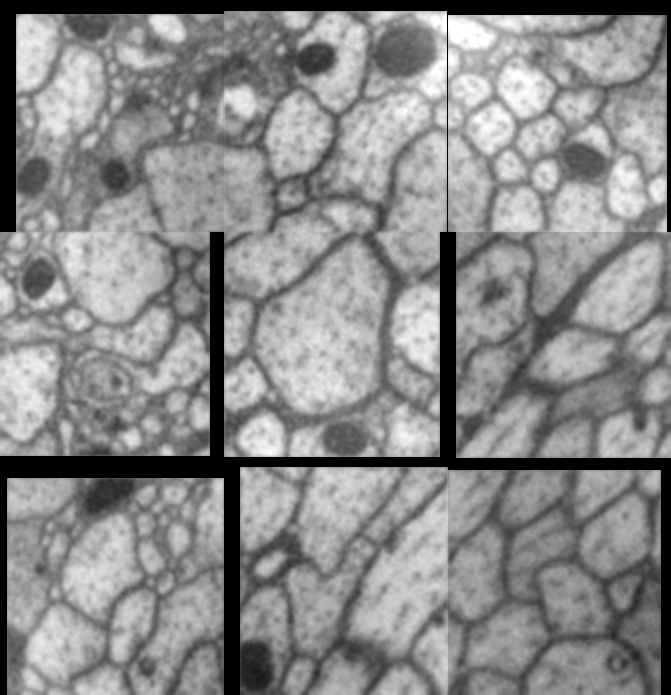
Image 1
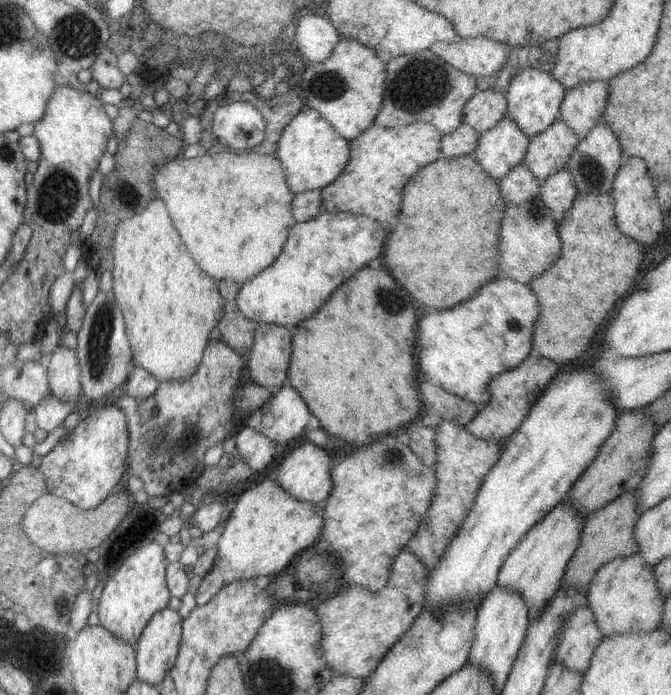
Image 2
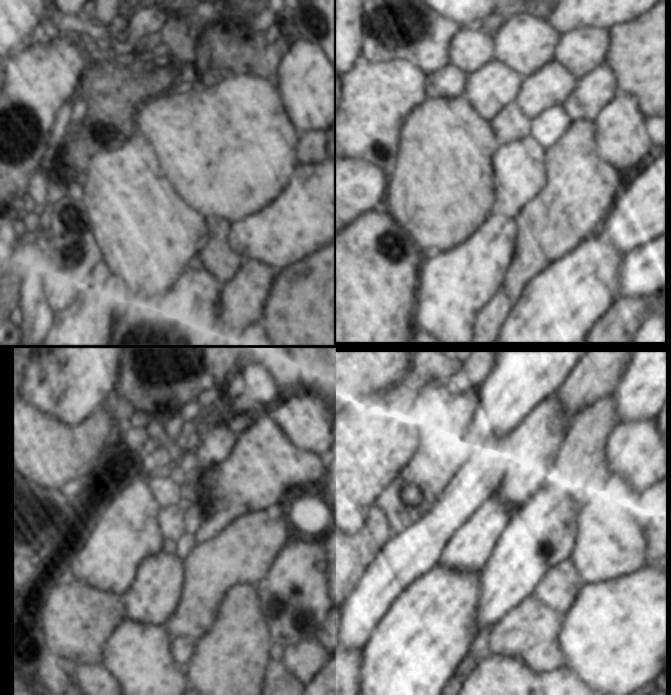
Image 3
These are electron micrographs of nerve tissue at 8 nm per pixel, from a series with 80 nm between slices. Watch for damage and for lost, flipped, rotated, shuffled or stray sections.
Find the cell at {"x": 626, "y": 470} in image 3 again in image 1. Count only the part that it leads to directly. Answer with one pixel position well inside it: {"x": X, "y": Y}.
{"x": 620, "y": 539}

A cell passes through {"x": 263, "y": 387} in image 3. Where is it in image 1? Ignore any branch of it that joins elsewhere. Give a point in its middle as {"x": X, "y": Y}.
{"x": 203, "y": 417}

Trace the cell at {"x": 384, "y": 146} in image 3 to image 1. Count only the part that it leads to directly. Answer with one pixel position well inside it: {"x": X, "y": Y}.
{"x": 369, "y": 136}

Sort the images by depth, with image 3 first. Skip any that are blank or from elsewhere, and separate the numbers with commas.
3, 2, 1

